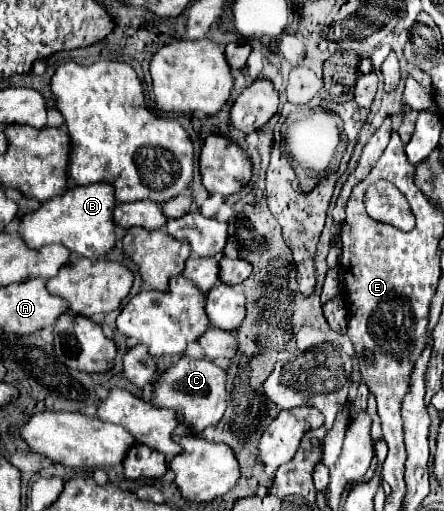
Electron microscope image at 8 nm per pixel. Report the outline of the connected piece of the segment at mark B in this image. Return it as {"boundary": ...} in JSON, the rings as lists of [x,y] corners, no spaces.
{"boundary":[[[87,184],[69,188],[63,196],[45,202],[37,212],[27,214],[21,220],[23,240],[31,248],[41,248],[45,244],[65,244],[73,254],[83,258],[101,258],[115,248],[115,196],[111,184]]]}

